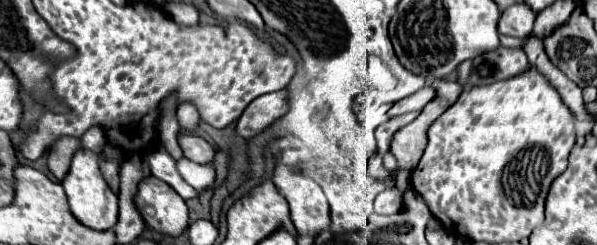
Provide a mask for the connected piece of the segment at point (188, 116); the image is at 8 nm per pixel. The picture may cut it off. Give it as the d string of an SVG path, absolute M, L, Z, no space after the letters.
M184 101L180 107L178 107L178 123L186 129L194 129L198 125L198 111L196 107L192 107L188 101Z

